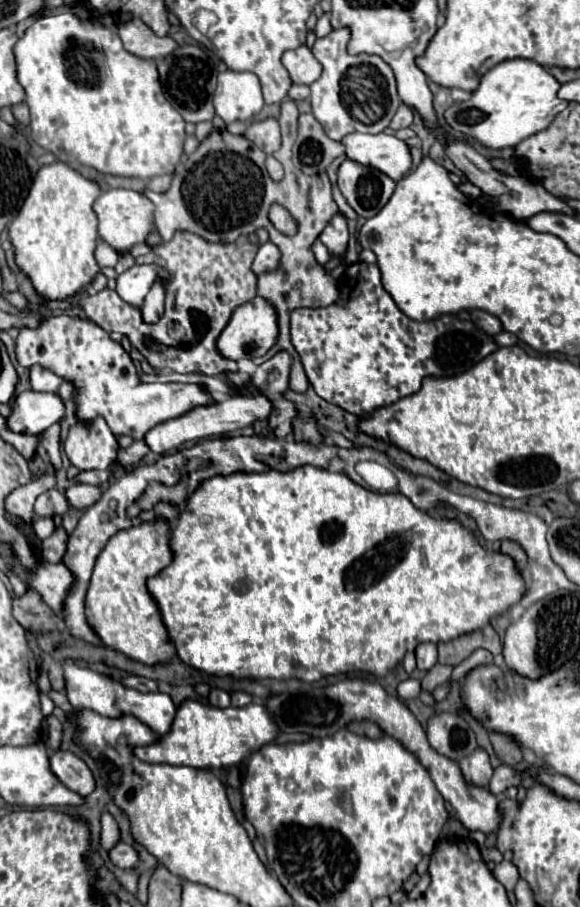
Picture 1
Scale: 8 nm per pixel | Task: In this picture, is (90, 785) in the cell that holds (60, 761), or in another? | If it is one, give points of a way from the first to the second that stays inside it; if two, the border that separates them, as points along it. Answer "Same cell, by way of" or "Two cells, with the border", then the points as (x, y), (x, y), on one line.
Same cell, by way of (74, 777)

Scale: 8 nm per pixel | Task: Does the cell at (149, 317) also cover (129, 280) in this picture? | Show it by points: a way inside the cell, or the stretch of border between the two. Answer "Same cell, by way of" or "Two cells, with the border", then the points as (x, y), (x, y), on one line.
Two cells, with the border (141, 310), (144, 299), (154, 286), (154, 283), (157, 280), (161, 280), (165, 284)

